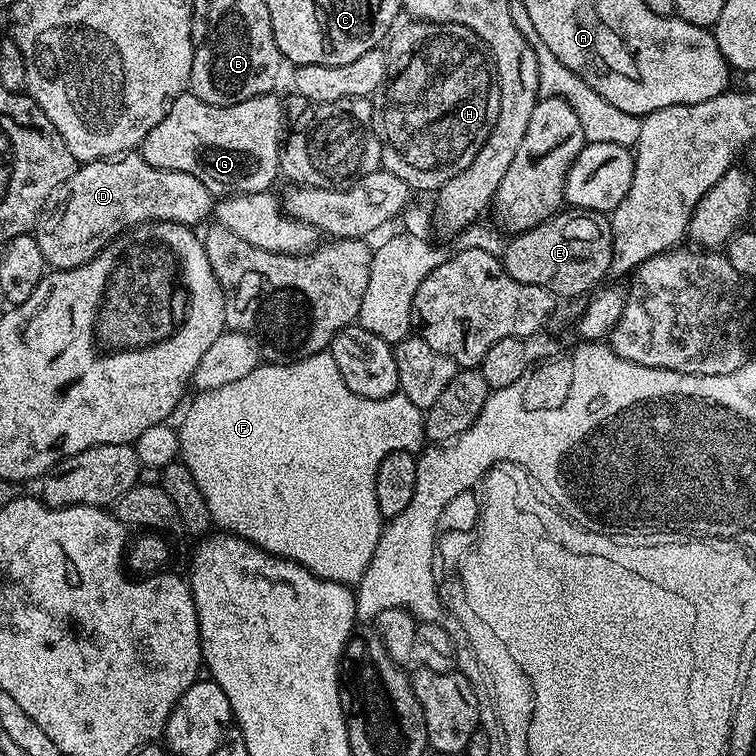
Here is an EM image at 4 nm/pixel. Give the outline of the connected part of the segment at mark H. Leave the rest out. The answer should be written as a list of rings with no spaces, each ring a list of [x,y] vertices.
[[[408,22],[405,28],[399,28],[397,27],[391,33],[386,44],[388,75],[382,89],[382,95],[379,97],[379,99],[381,98],[380,104],[378,100],[372,110],[372,125],[376,127],[376,137],[380,140],[380,163],[383,171],[402,178],[402,182],[406,182],[409,189],[432,188],[431,190],[439,190],[446,182],[450,182],[450,178],[454,178],[454,174],[462,174],[462,170],[466,170],[466,166],[470,166],[470,162],[474,162],[474,154],[478,154],[478,150],[482,150],[482,142],[486,142],[486,138],[490,138],[490,130],[494,130],[494,122],[498,118],[498,102],[500,101],[496,68],[492,64],[492,56],[488,53],[488,46],[482,43],[478,34],[474,34],[469,28],[464,28],[460,24],[450,24],[447,25],[446,30],[442,30],[439,24]]]

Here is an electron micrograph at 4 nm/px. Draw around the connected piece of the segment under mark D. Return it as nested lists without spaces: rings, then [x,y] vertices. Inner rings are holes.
[[[139,154],[89,160],[81,163],[76,172],[46,198],[36,219],[34,235],[49,269],[77,268],[90,262],[105,244],[137,224],[165,220],[189,226],[203,225],[212,216],[213,203],[212,193],[194,174],[155,168]]]

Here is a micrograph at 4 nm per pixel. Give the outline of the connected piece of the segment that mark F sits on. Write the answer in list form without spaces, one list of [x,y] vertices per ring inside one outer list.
[[[325,350],[310,358],[294,360],[290,364],[273,364],[261,362],[256,365],[246,378],[238,378],[226,386],[218,386],[209,392],[200,392],[197,400],[188,408],[184,421],[178,424],[180,434],[179,459],[194,474],[194,482],[198,482],[198,490],[202,490],[202,498],[206,498],[206,506],[212,515],[213,525],[217,529],[230,532],[249,540],[263,552],[272,556],[281,556],[287,560],[298,562],[306,570],[310,570],[320,580],[329,580],[349,586],[359,585],[366,574],[366,566],[370,566],[370,558],[374,558],[374,550],[380,541],[382,517],[378,510],[376,497],[376,475],[382,458],[391,452],[419,453],[425,447],[424,434],[425,413],[410,398],[394,395],[390,398],[375,400],[362,398],[342,382],[342,374],[338,374],[338,366],[334,366],[331,351]]]

